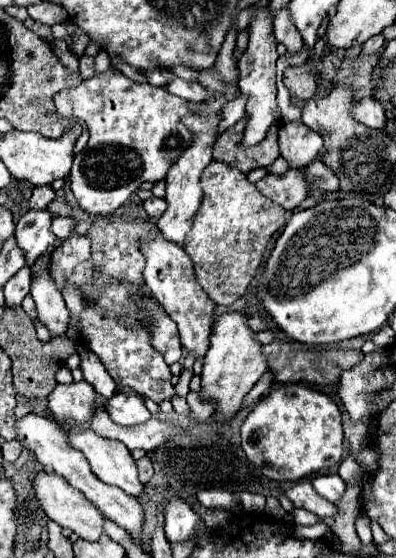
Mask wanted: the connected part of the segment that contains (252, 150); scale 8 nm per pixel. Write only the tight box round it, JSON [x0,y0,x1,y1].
[214,118,280,174]

